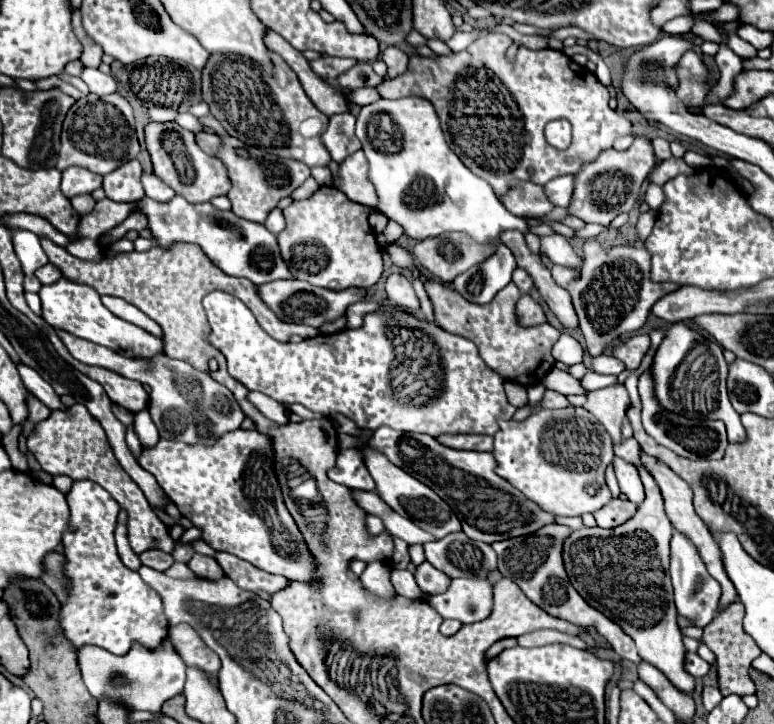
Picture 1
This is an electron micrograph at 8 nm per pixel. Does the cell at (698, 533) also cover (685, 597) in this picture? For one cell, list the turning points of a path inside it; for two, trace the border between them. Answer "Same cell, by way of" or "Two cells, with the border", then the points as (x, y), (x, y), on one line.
Two cells, with the border (673, 531), (678, 531), (690, 539), (690, 542), (696, 547), (700, 558), (702, 558), (703, 563), (706, 565), (710, 576), (720, 583), (720, 610)

